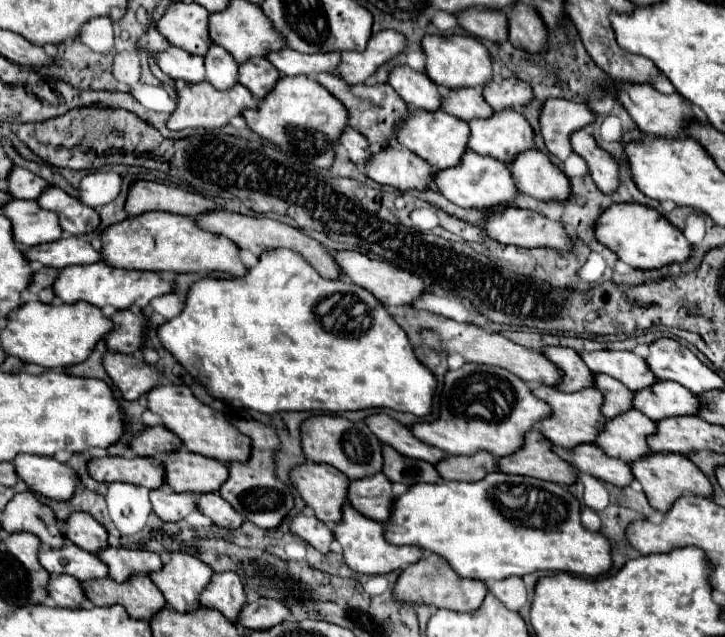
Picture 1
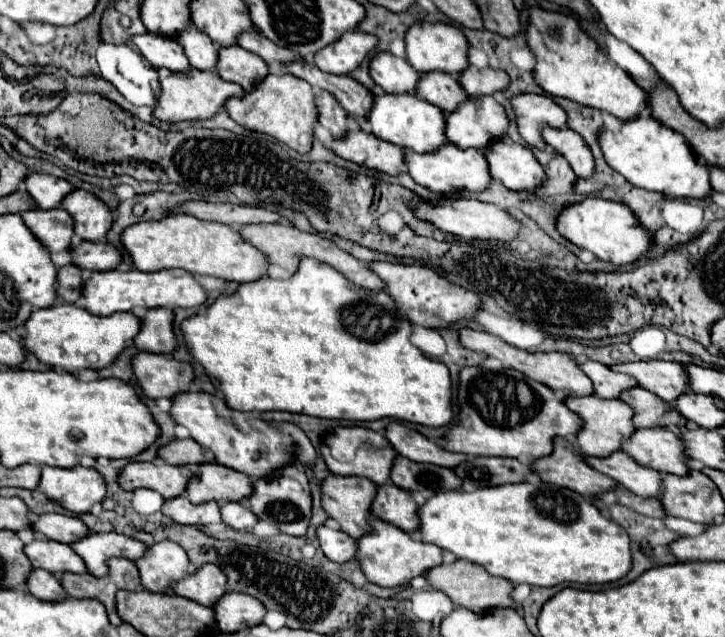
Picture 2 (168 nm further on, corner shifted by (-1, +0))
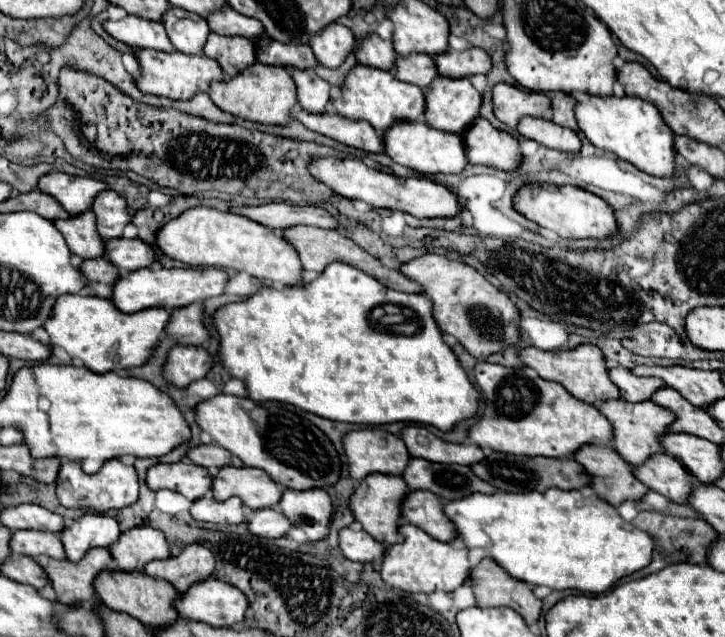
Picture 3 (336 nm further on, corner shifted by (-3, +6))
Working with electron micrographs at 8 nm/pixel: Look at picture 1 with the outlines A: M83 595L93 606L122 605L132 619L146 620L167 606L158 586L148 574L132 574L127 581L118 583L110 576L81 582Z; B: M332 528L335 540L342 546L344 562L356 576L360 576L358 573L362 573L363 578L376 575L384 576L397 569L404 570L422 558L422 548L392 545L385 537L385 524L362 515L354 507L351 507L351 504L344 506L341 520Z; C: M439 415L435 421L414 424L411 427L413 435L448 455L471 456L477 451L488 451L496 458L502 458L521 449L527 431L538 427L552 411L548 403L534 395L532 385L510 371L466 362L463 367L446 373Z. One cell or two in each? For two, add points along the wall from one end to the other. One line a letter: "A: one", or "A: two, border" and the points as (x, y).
A: one
B: one
C: one

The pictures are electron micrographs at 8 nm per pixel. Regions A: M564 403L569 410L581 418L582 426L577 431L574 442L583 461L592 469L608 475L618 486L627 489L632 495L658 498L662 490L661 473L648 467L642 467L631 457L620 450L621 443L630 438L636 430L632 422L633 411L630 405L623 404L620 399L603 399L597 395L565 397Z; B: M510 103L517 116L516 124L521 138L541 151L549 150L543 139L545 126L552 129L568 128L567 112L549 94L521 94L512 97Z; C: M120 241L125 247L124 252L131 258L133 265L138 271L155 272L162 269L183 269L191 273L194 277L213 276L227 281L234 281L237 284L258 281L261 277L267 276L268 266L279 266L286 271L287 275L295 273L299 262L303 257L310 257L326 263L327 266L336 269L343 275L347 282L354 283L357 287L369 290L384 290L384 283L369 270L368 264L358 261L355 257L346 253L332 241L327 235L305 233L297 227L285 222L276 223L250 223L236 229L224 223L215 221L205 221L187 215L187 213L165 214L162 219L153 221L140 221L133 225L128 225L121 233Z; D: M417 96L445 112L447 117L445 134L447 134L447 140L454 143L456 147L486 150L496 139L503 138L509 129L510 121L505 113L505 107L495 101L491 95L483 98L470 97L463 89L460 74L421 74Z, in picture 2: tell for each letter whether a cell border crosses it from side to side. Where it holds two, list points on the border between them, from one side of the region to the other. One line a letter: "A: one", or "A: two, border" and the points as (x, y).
A: two, border (620, 450), (615, 450), (602, 456), (583, 456)
B: one
C: two, border (237, 229), (238, 233), (250, 242), (269, 264)
D: two, border (469, 96), (458, 107), (446, 114)

